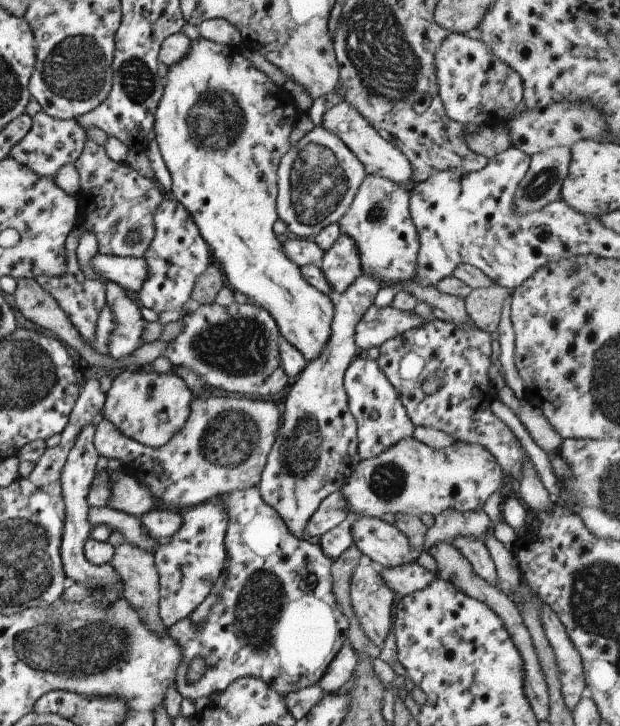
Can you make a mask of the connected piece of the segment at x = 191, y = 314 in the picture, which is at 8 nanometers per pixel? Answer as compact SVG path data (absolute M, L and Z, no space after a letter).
M235 301L231 306L222 308L214 302L209 305L200 305L197 310L190 311L182 318L182 332L172 341L168 342L166 350L161 357L177 368L190 368L194 370L205 383L224 392L234 394L250 394L258 398L268 398L278 394L286 384L291 381L282 369L280 360L280 341L283 338L278 325L272 315L264 308L254 304L239 304Z

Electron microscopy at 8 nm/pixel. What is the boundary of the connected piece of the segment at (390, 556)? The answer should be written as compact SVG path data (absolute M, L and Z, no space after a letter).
M356 516L350 530L353 543L360 549L364 559L375 565L394 568L414 562L414 552L406 536L381 518Z

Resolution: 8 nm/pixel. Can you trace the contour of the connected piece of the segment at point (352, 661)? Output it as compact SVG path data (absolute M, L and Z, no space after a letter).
M346 643L336 654L334 660L330 662L328 670L324 676L317 682L317 685L328 693L336 693L352 676L356 670L360 657L352 649L350 644Z

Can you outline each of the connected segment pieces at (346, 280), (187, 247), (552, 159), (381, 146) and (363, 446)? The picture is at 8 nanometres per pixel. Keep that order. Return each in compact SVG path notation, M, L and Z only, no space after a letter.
M344 234L330 246L328 252L323 253L319 267L330 290L339 295L344 294L363 273L356 244Z
M164 200L154 214L154 240L143 258L148 264L148 276L138 292L142 306L157 313L179 310L190 300L196 279L212 261L208 244L190 213L177 200Z
M571 147L549 148L531 156L523 180L516 186L514 206L518 214L538 212L561 198L564 179L572 162Z
M348 102L335 104L323 114L320 125L326 130L332 131L362 162L366 172L370 175L377 175L387 178L396 184L405 185L408 180L412 179L412 165L410 161L399 148L390 144L388 140L382 138L376 128L370 126L370 122Z
M368 357L354 359L346 369L343 384L348 408L357 422L357 449L361 460L374 458L396 442L413 436L415 426L400 400L400 394L375 360Z

